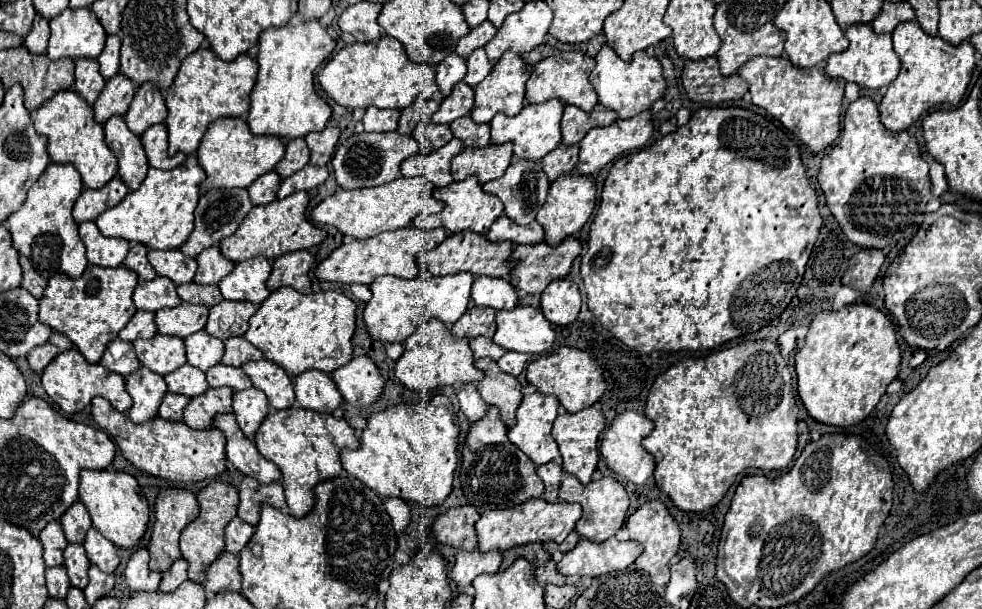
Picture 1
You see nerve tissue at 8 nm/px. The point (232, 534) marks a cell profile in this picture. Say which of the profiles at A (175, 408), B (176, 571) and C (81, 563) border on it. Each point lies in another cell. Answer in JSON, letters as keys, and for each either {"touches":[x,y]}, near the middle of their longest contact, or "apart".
{"A":"apart","B":"apart","C":"apart"}

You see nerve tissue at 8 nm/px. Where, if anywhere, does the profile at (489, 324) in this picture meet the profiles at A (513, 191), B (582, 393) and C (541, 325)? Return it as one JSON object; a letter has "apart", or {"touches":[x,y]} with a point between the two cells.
{"A":"apart","B":"apart","C":{"touches":[496,324]}}

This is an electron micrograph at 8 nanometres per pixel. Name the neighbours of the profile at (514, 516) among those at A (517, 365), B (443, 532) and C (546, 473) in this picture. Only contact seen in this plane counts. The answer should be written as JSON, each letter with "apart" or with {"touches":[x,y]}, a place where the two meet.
{"A":"apart","B":{"touches":[476,532]},"C":{"touches":[548,501]}}

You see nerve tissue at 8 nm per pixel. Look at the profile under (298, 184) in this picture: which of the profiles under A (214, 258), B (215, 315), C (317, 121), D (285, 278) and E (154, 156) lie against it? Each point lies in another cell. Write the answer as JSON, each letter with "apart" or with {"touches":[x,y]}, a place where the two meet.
{"A":"apart","B":"apart","C":"apart","D":"apart","E":"apart"}

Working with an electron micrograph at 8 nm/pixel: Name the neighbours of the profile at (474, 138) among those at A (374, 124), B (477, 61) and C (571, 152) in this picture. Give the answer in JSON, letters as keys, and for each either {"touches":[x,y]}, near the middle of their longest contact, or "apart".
{"A":"apart","B":"apart","C":"apart"}

